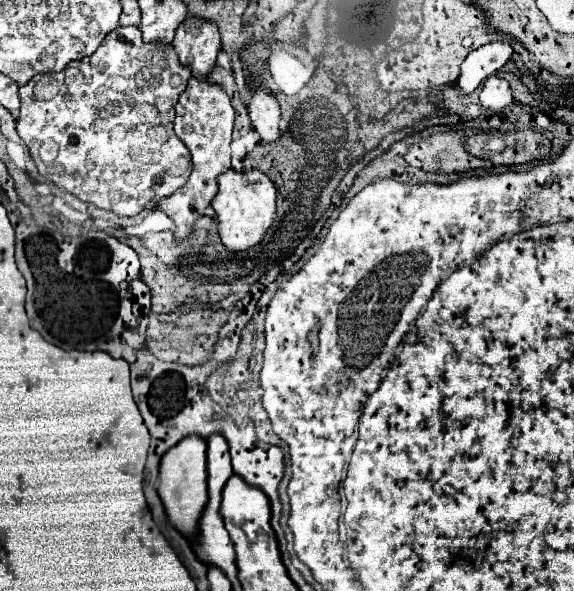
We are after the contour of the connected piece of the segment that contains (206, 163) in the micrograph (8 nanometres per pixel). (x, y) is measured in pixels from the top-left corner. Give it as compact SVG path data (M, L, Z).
M191 78L187 84L187 90L179 96L179 104L175 106L175 134L185 142L193 156L193 172L187 180L187 184L167 196L159 202L159 208L175 222L173 230L173 242L181 244L185 242L193 230L197 218L203 216L205 208L211 206L213 196L217 194L217 178L231 168L231 132L233 132L233 106L229 102L229 96L211 82Z

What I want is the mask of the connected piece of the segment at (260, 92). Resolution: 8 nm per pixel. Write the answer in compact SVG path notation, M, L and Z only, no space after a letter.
M257 88L251 94L249 102L249 118L253 122L253 128L259 132L261 142L275 142L281 136L279 130L279 120L281 120L281 110L275 100L265 88Z

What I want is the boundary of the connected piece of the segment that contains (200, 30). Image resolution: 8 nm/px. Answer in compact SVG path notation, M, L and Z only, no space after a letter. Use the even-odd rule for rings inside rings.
M187 18L175 32L173 48L181 64L189 66L193 74L205 78L213 70L221 50L219 30L209 20Z

